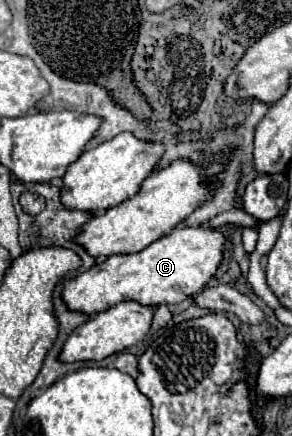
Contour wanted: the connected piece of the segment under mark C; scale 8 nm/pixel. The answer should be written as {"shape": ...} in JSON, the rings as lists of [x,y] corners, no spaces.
{"shape":[[[176,226],[172,234],[166,234],[136,254],[116,254],[98,260],[90,270],[70,278],[62,284],[62,300],[72,312],[94,316],[118,302],[134,300],[142,306],[180,304],[204,288],[204,284],[216,274],[222,262],[224,236],[218,230]]]}

